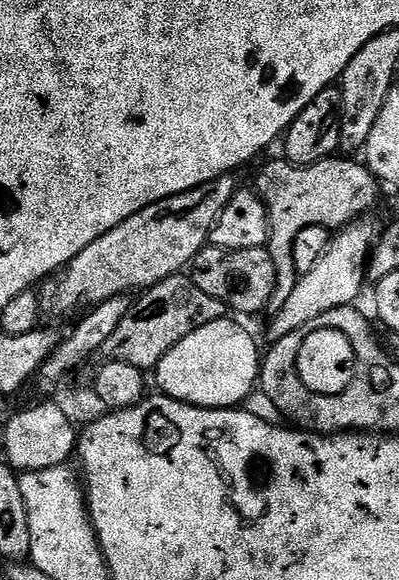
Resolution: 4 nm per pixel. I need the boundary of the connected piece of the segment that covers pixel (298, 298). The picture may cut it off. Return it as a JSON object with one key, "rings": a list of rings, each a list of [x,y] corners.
{"rings":[[[360,220],[355,224],[349,224],[333,237],[328,251],[314,264],[314,268],[308,274],[299,275],[295,279],[296,287],[293,294],[287,300],[282,312],[271,315],[272,323],[268,326],[269,339],[275,340],[282,336],[290,336],[302,324],[310,324],[322,312],[330,312],[334,308],[351,306],[357,300],[360,289],[366,286],[366,267],[368,256],[372,253],[378,237],[378,230],[368,223],[368,220]]]}

